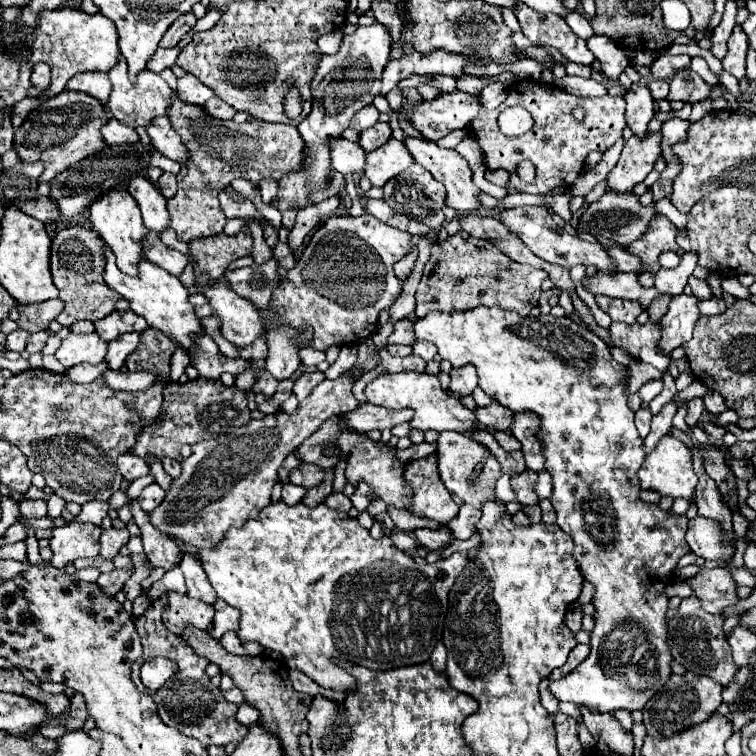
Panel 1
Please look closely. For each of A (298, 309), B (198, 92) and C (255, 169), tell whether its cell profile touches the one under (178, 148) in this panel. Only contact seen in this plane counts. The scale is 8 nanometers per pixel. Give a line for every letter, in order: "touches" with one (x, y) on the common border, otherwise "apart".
A: apart
B: apart
C: touches (180, 138)

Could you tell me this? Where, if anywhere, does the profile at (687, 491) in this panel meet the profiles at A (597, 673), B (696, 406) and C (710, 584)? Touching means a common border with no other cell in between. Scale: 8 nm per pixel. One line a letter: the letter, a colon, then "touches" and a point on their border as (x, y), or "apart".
A: touches (638, 470)
B: apart
C: apart

